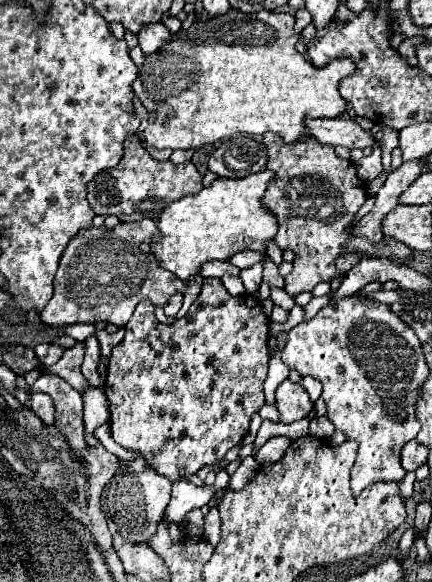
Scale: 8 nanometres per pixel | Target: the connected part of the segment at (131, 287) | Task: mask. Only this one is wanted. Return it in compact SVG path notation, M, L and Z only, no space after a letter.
M150 218L120 222L114 230L104 226L80 230L60 256L54 276L54 296L40 312L40 318L50 326L66 326L76 322L92 324L100 320L124 326L138 302L150 300L154 306L160 306L166 304L174 292L184 290L183 305L189 307L198 297L204 279L197 275L193 284L190 284L190 278L186 284L182 284L182 280L162 268L150 248L150 244L160 238L162 234L158 232L156 222Z

